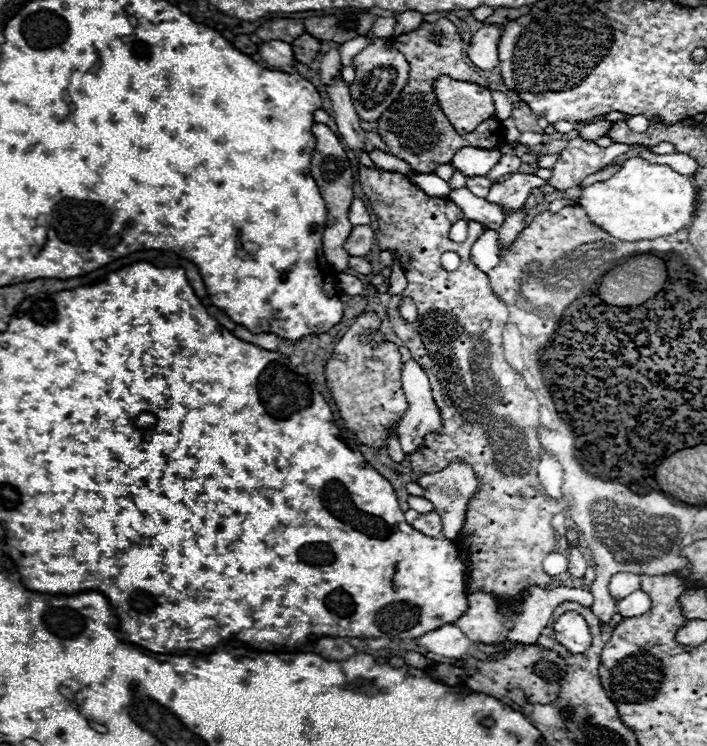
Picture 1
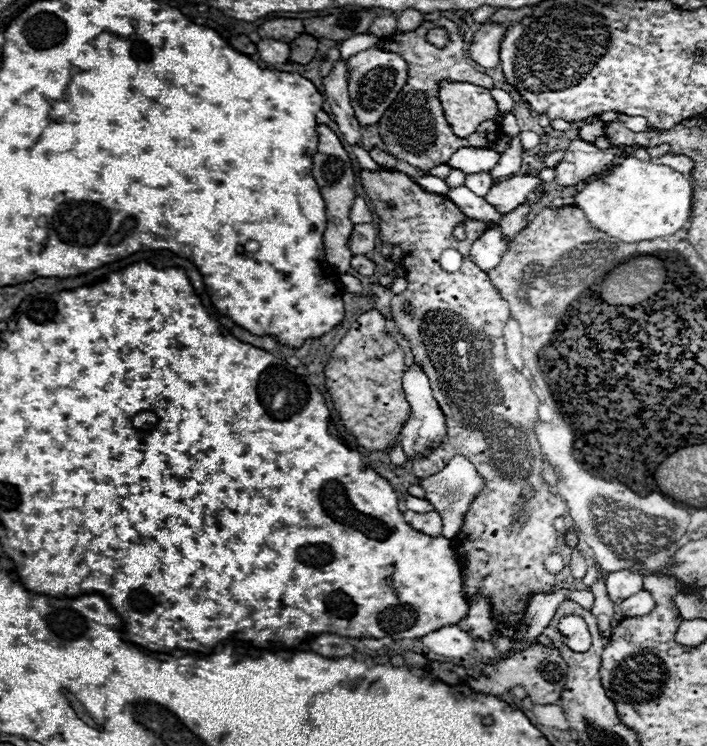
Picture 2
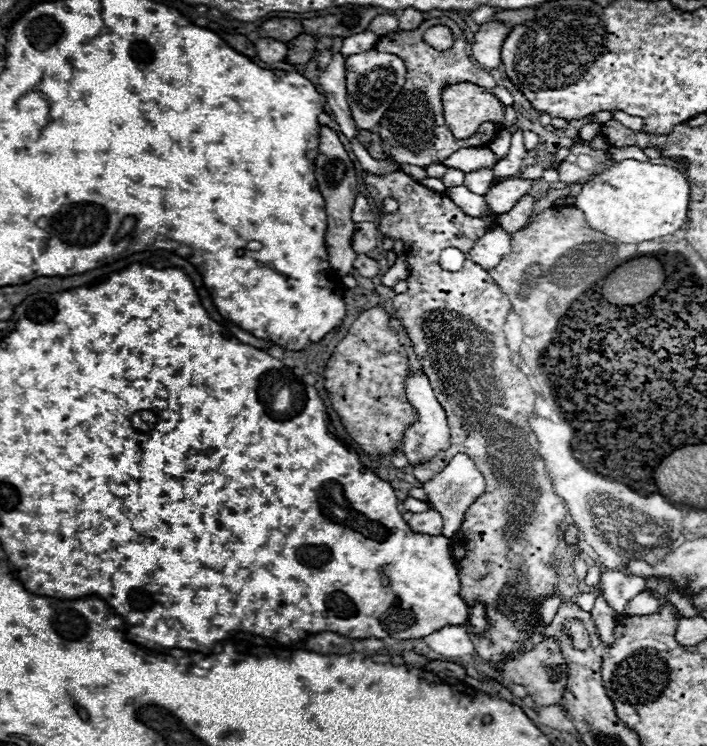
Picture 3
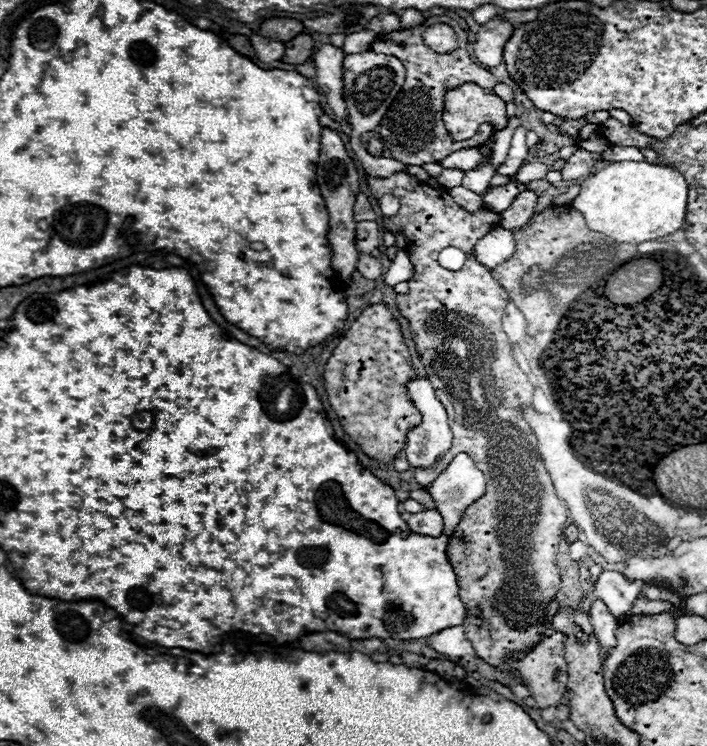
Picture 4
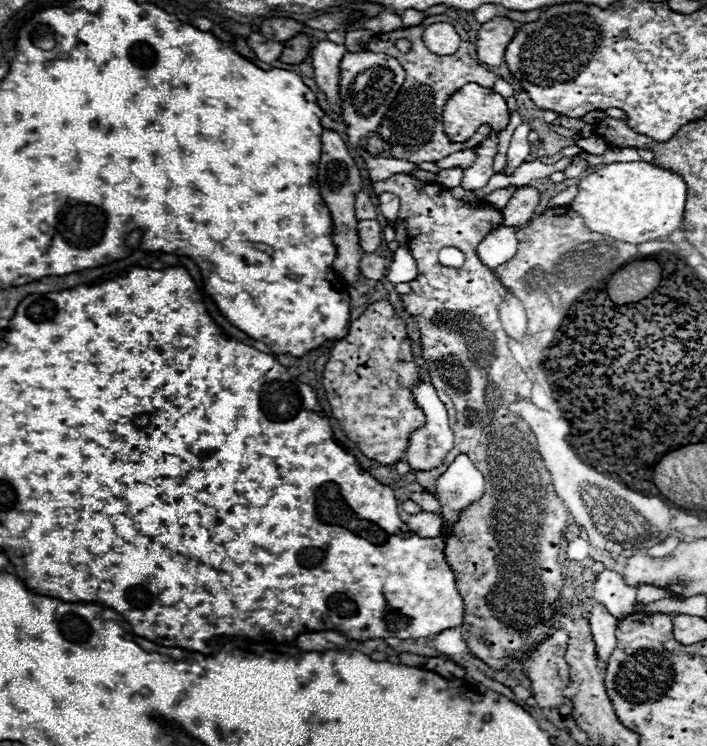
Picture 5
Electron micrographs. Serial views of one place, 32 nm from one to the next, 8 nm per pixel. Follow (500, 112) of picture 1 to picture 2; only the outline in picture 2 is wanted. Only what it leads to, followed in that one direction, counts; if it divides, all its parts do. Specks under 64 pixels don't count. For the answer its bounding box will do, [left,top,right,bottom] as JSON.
[490,88,514,116]

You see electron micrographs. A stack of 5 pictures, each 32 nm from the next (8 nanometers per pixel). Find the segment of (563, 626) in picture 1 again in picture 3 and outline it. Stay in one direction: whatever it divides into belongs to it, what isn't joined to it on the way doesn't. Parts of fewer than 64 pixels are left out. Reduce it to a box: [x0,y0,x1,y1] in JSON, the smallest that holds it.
[570,620,588,648]

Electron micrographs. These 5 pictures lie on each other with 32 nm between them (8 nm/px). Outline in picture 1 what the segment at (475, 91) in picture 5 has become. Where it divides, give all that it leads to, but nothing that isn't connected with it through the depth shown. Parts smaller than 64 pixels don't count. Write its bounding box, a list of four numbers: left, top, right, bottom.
[434,76,496,134]

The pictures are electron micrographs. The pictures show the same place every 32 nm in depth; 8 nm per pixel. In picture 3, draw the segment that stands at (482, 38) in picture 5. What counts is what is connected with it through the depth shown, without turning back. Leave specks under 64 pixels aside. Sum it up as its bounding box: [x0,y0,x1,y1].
[472,20,510,68]

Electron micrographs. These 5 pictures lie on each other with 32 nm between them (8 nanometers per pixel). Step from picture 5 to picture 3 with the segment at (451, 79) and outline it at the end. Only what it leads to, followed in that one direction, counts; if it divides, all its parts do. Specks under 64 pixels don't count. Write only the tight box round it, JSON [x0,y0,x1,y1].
[374,16,498,168]

